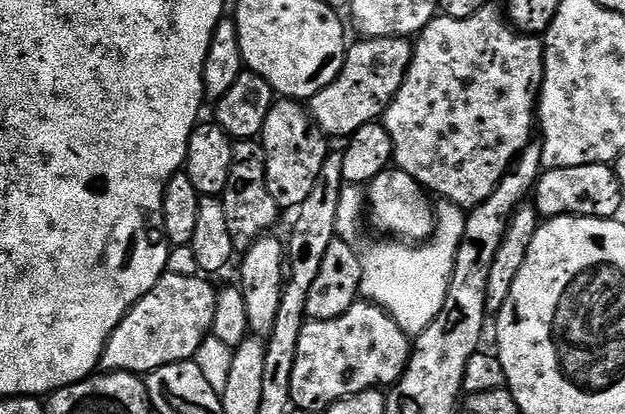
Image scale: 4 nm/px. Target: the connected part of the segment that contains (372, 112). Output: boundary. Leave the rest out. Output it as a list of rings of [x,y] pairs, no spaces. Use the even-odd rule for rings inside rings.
[[[359,38],[357,42],[347,46],[346,60],[336,81],[320,89],[320,93],[308,100],[309,115],[314,125],[331,140],[345,141],[352,133],[356,133],[356,129],[381,120],[388,105],[392,105],[396,93],[400,93],[400,85],[404,85],[404,77],[414,52],[409,38]]]

